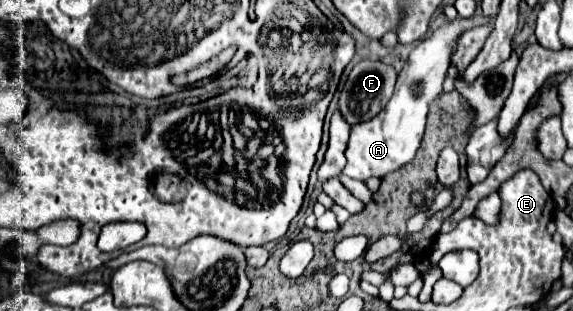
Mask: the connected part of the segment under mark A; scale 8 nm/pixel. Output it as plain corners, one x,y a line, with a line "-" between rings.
473,18
473,20
453,20
447,22
443,28
439,28
431,38
423,40
407,58
405,68
399,72
397,86
393,98
387,102
387,106
371,120
351,126
351,136
347,144
347,166
343,170
345,176
355,180
367,180
371,176
383,178
389,172
399,170
407,162
415,158
415,152
421,144
423,132
425,132
425,118
429,112
431,102
443,92
441,84
445,78
445,72
451,62
451,54
455,52
455,40
463,30
489,24
489,18

